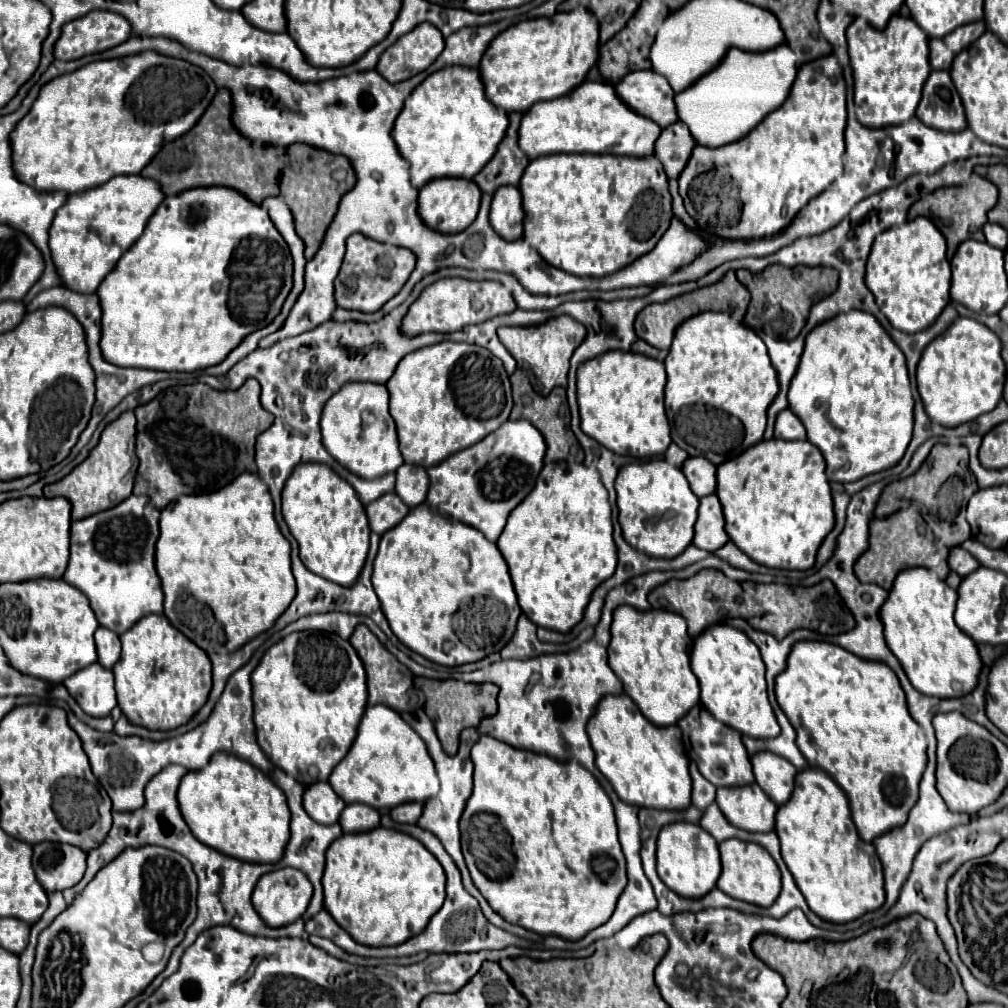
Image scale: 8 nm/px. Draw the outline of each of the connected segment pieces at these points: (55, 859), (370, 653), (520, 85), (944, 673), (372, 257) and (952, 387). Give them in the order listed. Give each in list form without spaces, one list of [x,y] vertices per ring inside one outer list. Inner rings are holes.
[[[37,843],[33,845],[35,877],[47,893],[75,887],[85,873],[85,853],[75,845]]]
[[[359,625],[355,629],[355,633],[351,635],[351,645],[357,649],[363,665],[365,665],[365,671],[367,671],[367,689],[369,689],[369,699],[367,703],[369,705],[387,705],[395,711],[405,711],[407,705],[409,705],[409,689],[413,687],[413,675],[411,671],[401,665],[381,643],[379,639],[365,627],[365,625]]]
[[[573,9],[569,13],[555,13],[553,17],[529,19],[529,21],[511,25],[509,29],[505,29],[491,41],[491,45],[483,53],[477,69],[479,69],[481,81],[485,85],[485,95],[497,109],[503,109],[505,113],[513,113],[513,111],[523,113],[533,103],[567,95],[579,83],[583,83],[587,71],[597,61],[597,53],[599,53],[597,21],[593,21],[593,15],[585,13],[585,9]]]
[[[905,569],[881,609],[887,645],[901,661],[911,685],[923,695],[955,699],[969,695],[979,683],[983,661],[977,645],[953,621],[955,603],[957,591],[941,581],[933,569]]]
[[[359,233],[347,239],[347,251],[341,271],[335,279],[335,303],[347,311],[375,313],[379,311],[409,279],[413,271],[413,255],[407,249],[377,243]]]
[[[959,317],[941,337],[925,347],[921,365],[917,365],[917,387],[931,421],[945,427],[957,427],[999,405],[1003,399],[1005,375],[1007,369],[1001,359],[999,337],[991,329],[985,329],[985,325]]]

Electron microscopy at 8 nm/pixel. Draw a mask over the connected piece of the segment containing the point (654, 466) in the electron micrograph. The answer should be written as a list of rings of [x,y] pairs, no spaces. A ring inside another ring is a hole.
[[[665,459],[631,463],[619,469],[615,489],[623,537],[633,549],[655,559],[675,559],[693,543],[699,499],[681,469],[669,465]]]

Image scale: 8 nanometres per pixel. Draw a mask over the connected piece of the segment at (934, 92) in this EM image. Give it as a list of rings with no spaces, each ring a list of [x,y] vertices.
[[[933,71],[923,87],[923,99],[917,107],[917,119],[939,131],[965,129],[965,113],[949,71]]]

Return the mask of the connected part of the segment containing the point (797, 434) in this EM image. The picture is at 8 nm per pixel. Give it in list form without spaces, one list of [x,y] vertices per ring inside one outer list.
[[[785,409],[785,411],[781,411],[777,415],[775,437],[777,439],[785,439],[785,441],[807,441],[805,427],[797,419],[797,415],[793,415],[789,409]]]

